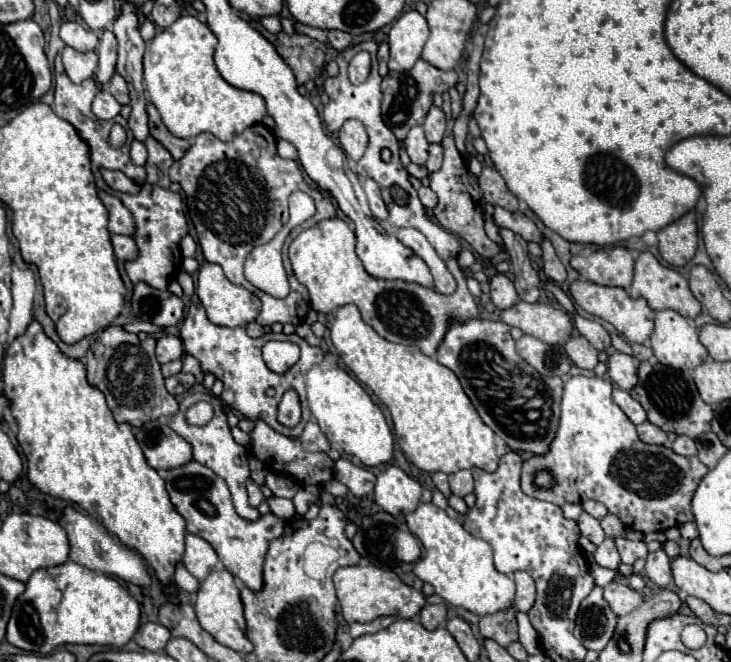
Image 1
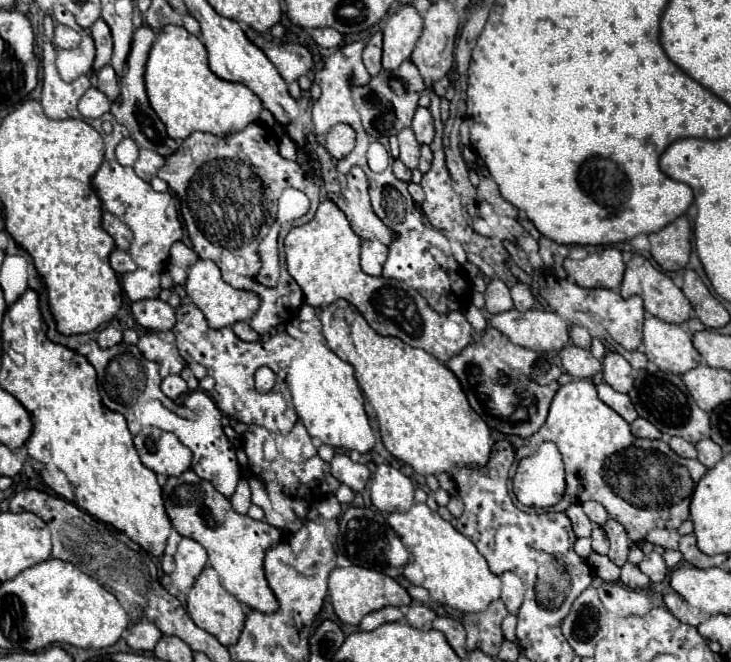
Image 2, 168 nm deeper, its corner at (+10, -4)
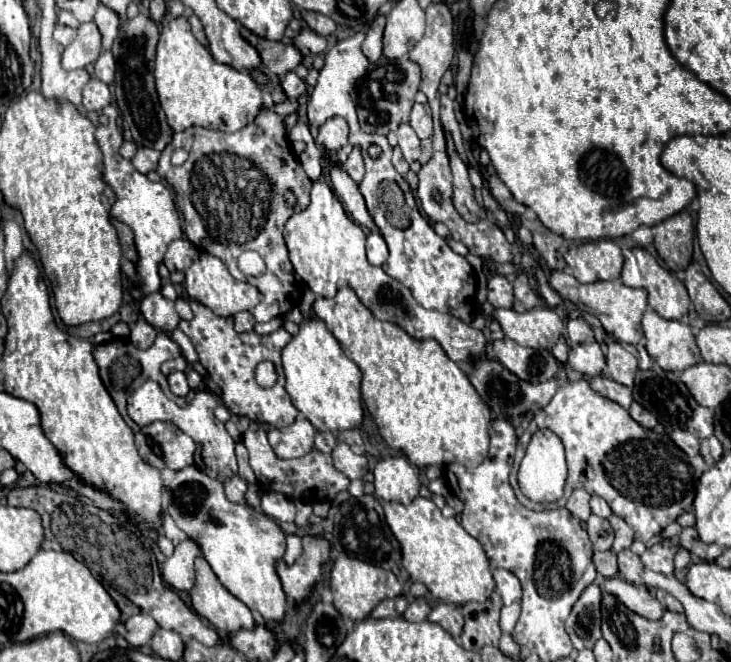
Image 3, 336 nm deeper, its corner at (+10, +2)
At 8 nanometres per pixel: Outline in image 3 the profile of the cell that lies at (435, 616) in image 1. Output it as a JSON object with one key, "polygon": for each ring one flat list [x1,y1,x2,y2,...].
{"polygon":[[413,599,413,603,403,613,407,621,425,621,427,615,429,615,429,605,425,603,425,599]]}

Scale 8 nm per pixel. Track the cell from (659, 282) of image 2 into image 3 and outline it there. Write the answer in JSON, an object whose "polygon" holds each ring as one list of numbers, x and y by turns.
{"polygon":[[635,247,625,257,621,280,628,287,645,289,649,293,649,299,647,299,649,307,653,307,663,319,681,319,689,309,691,301,684,284,673,277,667,269,663,269,657,263,657,259,641,247]]}

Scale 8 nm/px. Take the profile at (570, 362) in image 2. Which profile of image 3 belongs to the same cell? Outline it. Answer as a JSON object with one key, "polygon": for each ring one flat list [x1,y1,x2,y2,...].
{"polygon":[[599,343,571,345,569,357,567,357,567,367,583,373,585,377,601,375,605,371,605,355,603,355]]}

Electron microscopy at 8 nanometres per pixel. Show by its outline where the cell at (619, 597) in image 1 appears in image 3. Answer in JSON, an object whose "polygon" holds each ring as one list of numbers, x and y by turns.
{"polygon":[[611,577,605,579,603,591,617,597,629,611,645,617,645,619,659,619,663,615,663,605,655,599,653,591,649,591,643,585,633,585,625,581,623,577]]}

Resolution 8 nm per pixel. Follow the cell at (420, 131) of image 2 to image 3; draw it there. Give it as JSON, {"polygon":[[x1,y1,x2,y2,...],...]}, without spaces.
{"polygon":[[415,103,413,105,413,111,411,111,411,119,409,119,409,125,415,129,415,133,417,133,417,137,419,139,427,139,427,137,431,137,431,113,429,113,429,109,425,107,425,105,419,105,419,103]]}

